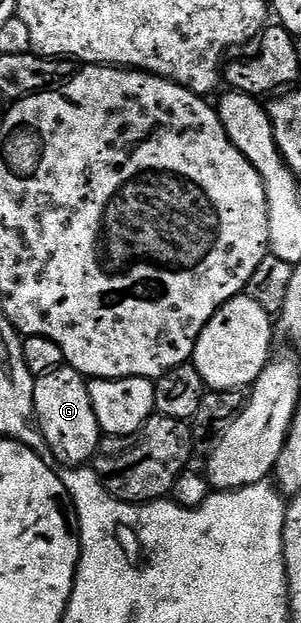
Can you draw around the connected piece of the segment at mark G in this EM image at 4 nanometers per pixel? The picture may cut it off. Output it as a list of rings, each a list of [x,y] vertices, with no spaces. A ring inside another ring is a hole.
[[[62,367],[47,371],[34,380],[33,416],[37,419],[46,450],[50,454],[53,452],[54,462],[62,461],[60,464],[65,467],[85,467],[92,462],[103,434],[99,419],[95,419],[95,407],[91,407],[89,381],[78,369]]]

